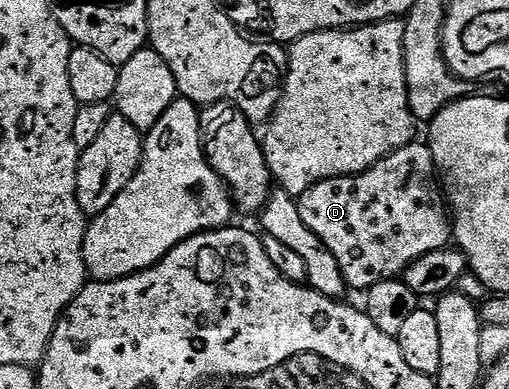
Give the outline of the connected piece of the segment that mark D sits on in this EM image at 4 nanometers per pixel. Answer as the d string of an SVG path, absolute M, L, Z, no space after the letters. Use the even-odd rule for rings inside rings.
M414 140L408 146L398 148L393 154L378 160L378 164L374 164L369 170L364 170L360 174L348 174L344 178L331 178L330 180L322 180L318 184L314 184L306 193L299 195L298 212L302 212L302 220L306 220L306 228L310 228L310 232L314 232L314 236L318 236L318 240L322 240L322 244L326 244L326 248L330 248L330 252L334 252L334 260L338 260L338 268L342 268L342 276L345 283L351 289L353 286L354 289L360 290L360 292L366 292L374 284L384 282L388 278L400 278L403 275L404 269L410 263L417 262L419 258L426 256L430 252L438 252L445 249L454 238L450 207L442 189L441 179L438 177L432 149L420 140Z

